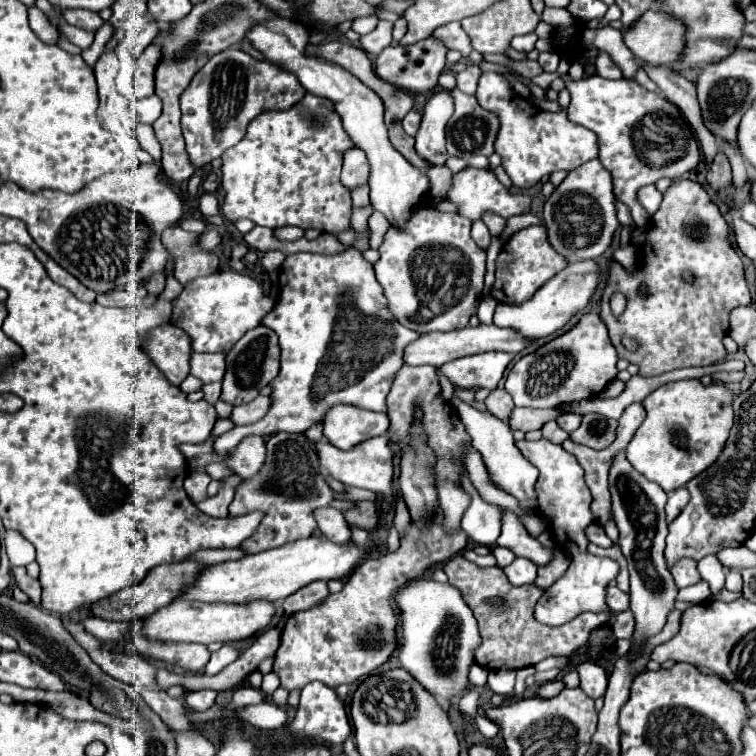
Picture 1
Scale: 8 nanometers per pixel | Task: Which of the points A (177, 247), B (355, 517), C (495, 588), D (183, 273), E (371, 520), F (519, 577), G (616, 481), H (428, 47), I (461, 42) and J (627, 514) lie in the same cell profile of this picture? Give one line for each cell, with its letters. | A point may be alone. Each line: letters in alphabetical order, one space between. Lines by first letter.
A D
B E
C
F
G J
H
I

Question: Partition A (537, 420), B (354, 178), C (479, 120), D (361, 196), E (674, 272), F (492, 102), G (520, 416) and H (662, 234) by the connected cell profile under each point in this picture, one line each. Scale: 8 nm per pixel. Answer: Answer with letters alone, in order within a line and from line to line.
A G
B
C
D
E H
F

